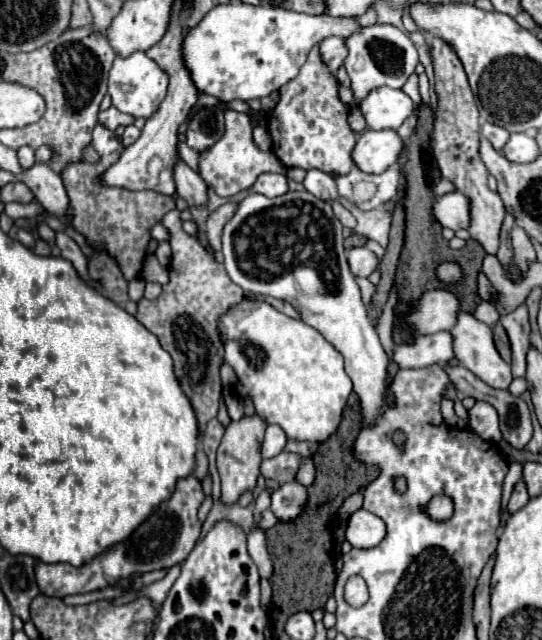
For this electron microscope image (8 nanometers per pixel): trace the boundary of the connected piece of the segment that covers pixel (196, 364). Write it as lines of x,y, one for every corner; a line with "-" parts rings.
178,209
168,211
160,223
170,233
168,239
172,247
172,261
168,265
170,281
162,287
158,299
138,301
136,319
148,331
152,331
160,339
162,347
172,355
176,377
184,393
192,401
192,407
200,423
200,431
204,431
206,423
218,413
218,399
222,391
218,375
218,369
222,365
222,345
216,321
220,313
226,313
232,305
240,303
246,297
246,293
236,283
230,281
230,277
224,273
224,265
216,263
196,237
182,231

